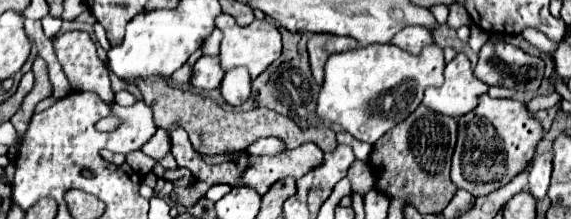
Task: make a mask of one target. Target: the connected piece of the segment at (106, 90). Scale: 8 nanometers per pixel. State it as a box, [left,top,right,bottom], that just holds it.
[54,31,114,105]

